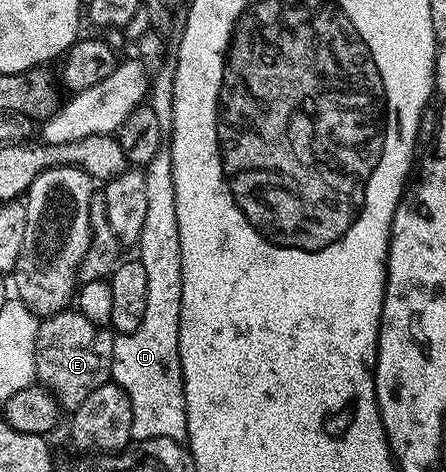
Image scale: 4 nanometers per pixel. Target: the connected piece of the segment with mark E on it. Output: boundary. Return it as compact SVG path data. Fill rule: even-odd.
M62 311L53 317L44 318L38 324L35 339L35 371L37 381L44 385L54 397L62 410L72 411L95 391L95 387L106 384L113 372L113 338L114 334L106 326L91 323L83 314L76 311Z

